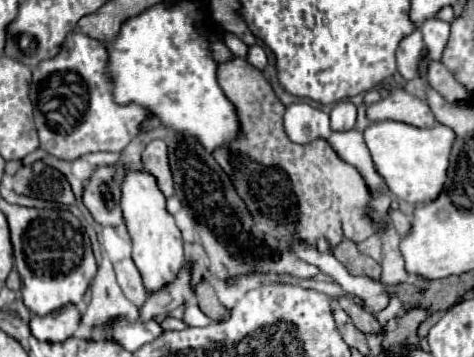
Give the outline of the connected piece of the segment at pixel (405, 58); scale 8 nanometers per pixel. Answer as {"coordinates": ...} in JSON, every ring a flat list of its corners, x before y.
{"coordinates":[[414,28,412,34,400,40,396,50,396,62,398,62,398,72,402,74,404,80,412,80,418,76,418,60,422,56,422,50,424,50,424,42,420,28]]}

